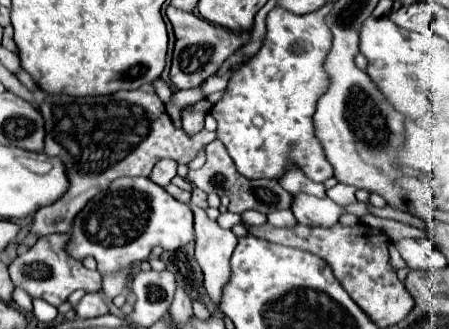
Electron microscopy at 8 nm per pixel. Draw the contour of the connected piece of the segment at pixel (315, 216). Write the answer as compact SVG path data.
M294 195L294 203L292 203L292 213L296 213L298 223L306 223L306 225L334 225L338 221L340 215L352 213L361 218L369 213L367 203L357 201L348 207L340 207L336 205L332 199L324 197L314 197L314 195Z

